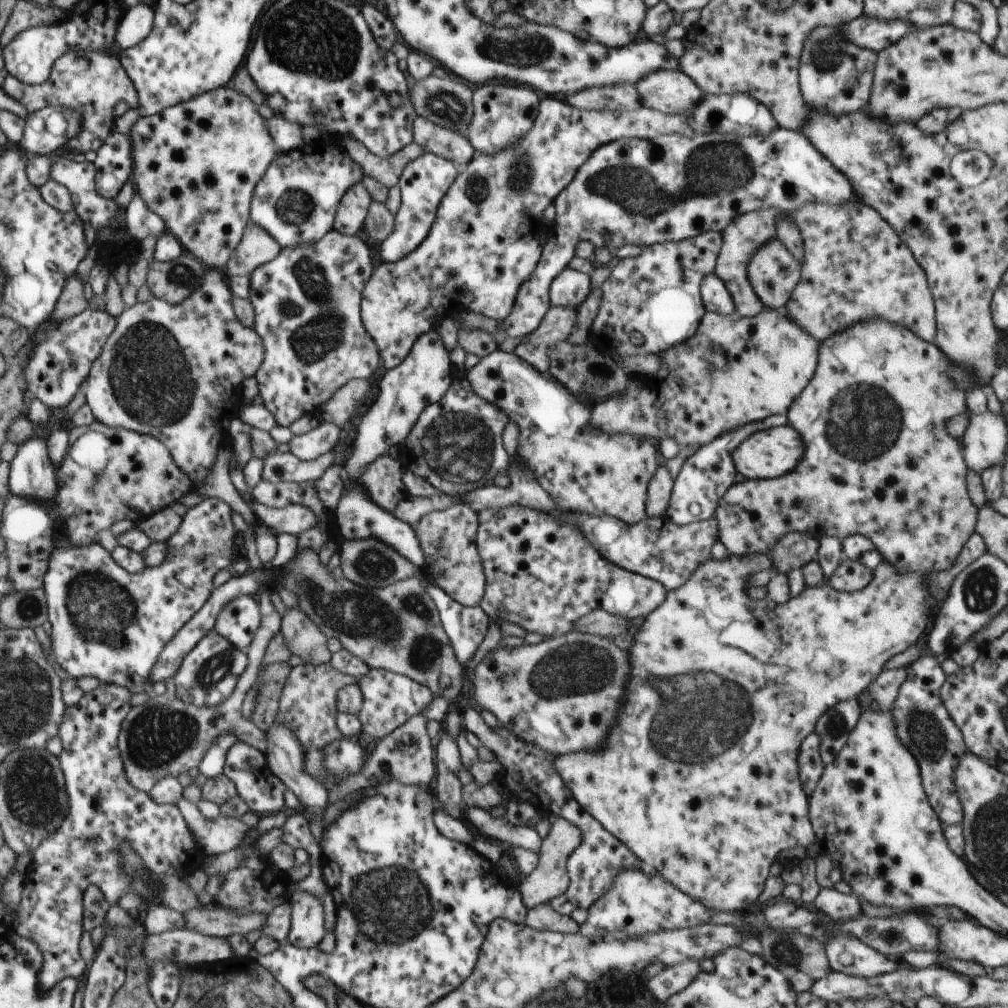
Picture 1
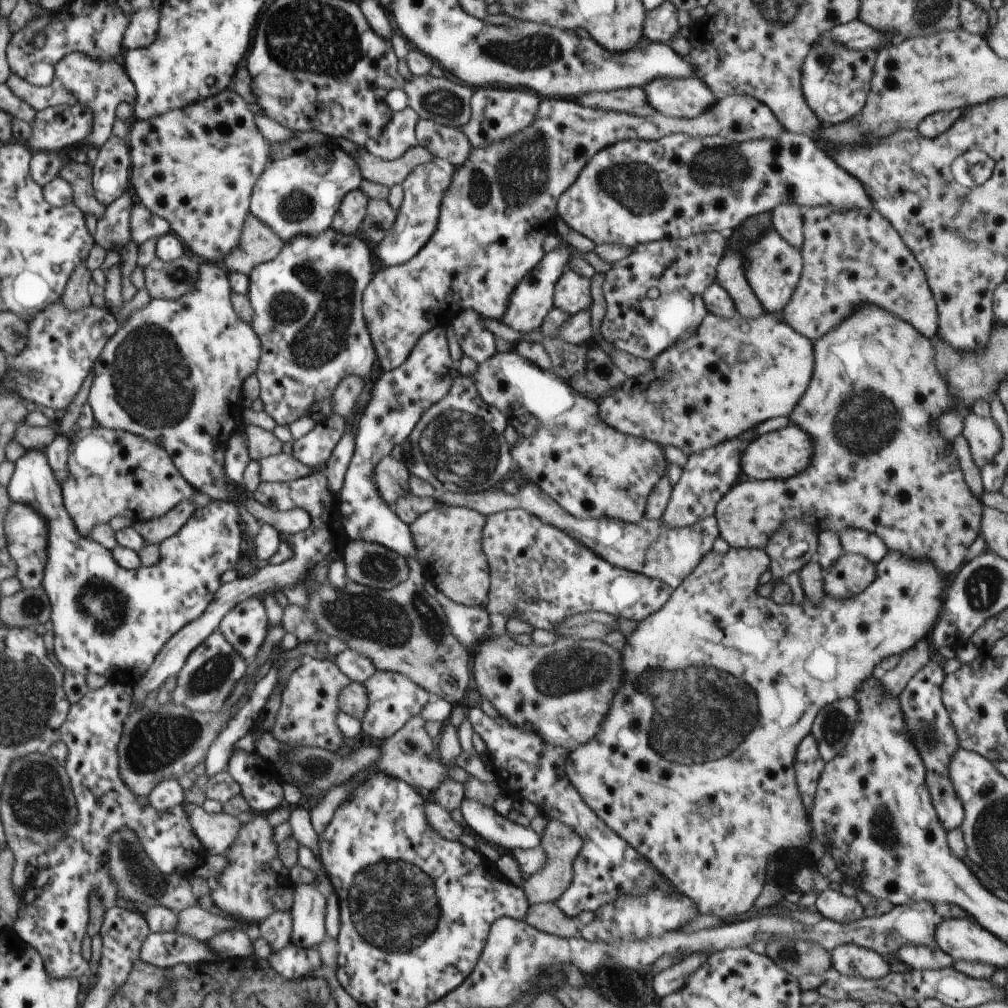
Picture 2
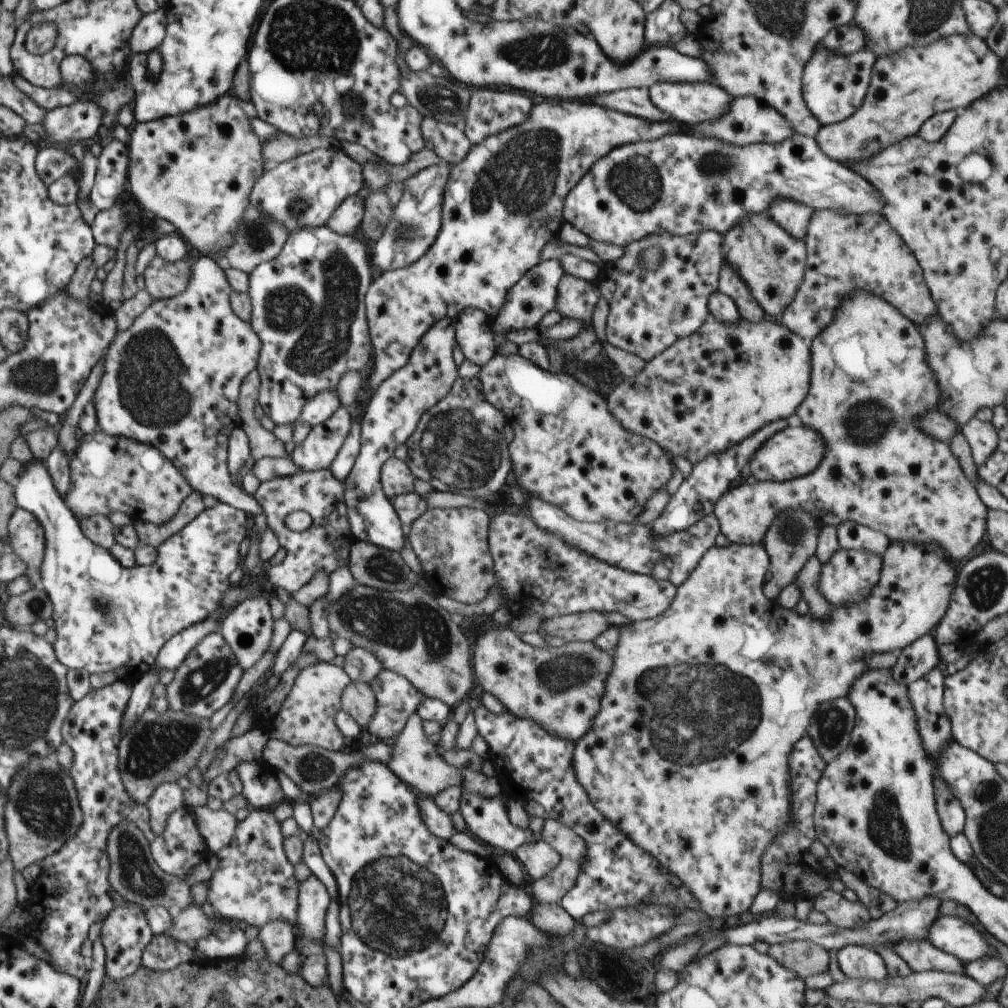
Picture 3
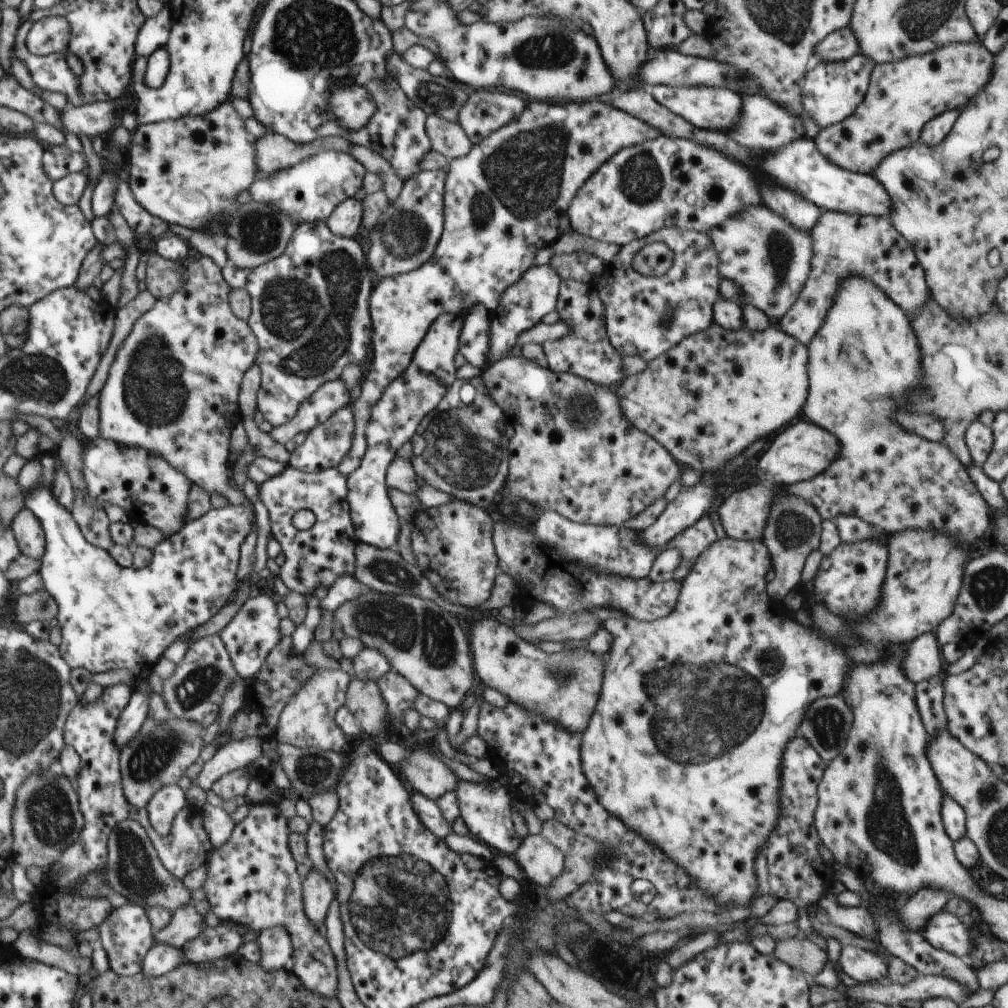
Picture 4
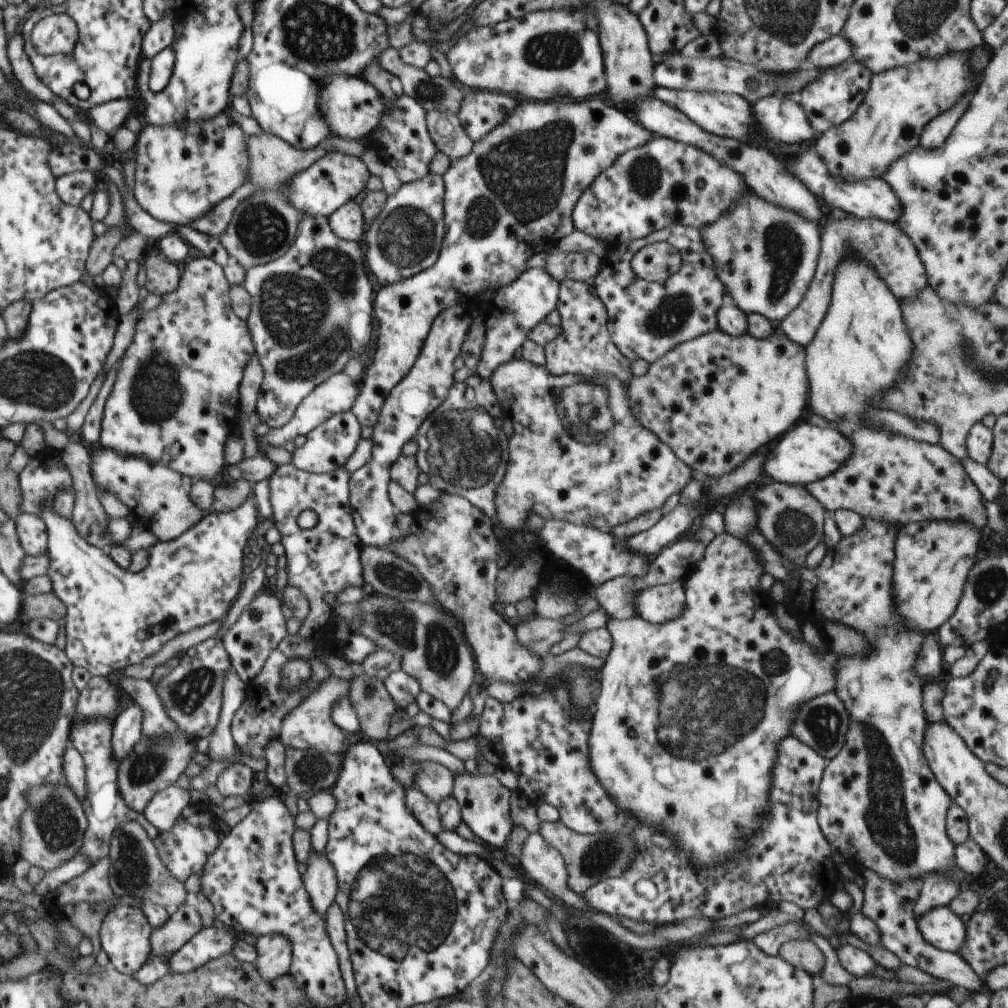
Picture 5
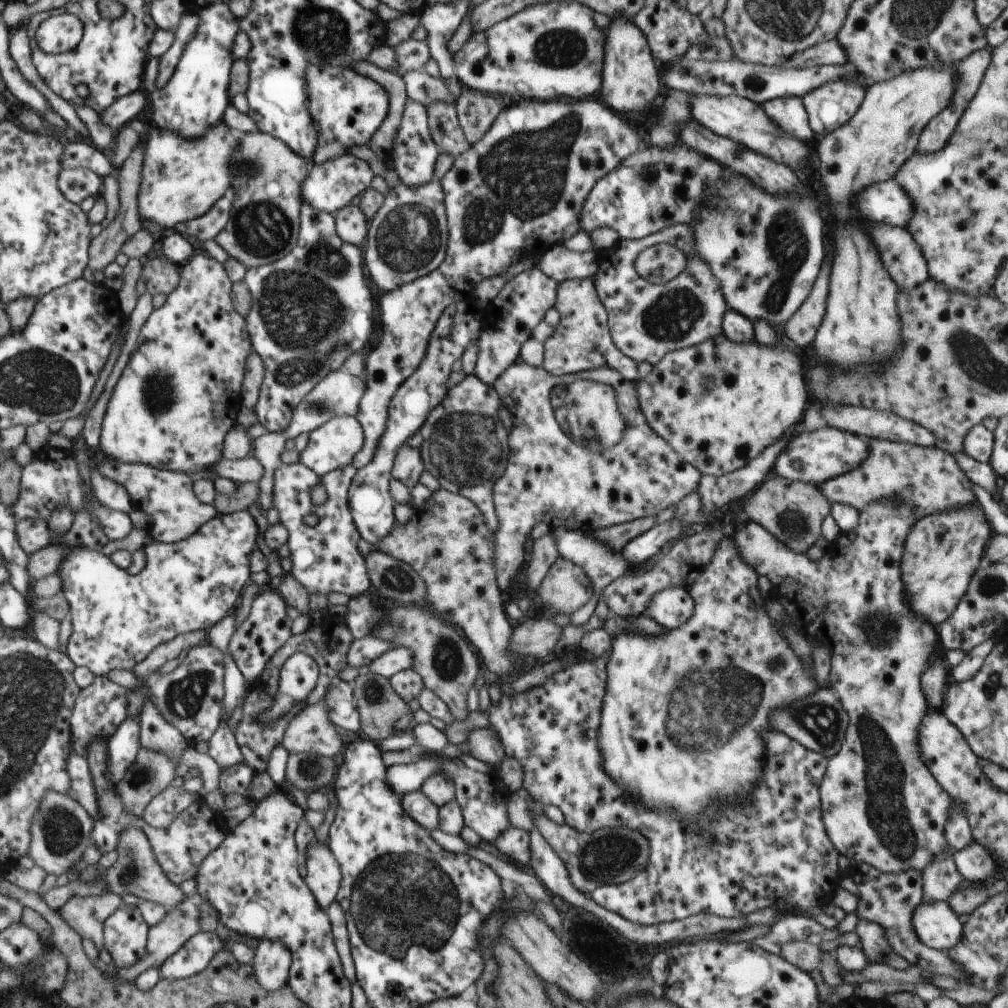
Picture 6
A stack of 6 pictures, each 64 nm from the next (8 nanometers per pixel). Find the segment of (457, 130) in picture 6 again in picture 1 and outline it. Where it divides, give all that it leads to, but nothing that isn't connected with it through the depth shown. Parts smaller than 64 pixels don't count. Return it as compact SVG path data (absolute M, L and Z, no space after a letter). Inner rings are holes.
M417 117L413 123L413 142L425 153L431 153L452 162L462 172L474 157L474 148L466 137L453 132L426 118Z

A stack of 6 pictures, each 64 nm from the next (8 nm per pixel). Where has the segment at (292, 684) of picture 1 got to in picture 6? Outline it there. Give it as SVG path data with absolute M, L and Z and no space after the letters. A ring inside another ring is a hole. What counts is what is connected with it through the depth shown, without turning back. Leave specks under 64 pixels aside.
M324 699L309 703L300 714L296 714L284 732L282 745L290 754L310 753L336 758L343 750L342 736L328 718Z

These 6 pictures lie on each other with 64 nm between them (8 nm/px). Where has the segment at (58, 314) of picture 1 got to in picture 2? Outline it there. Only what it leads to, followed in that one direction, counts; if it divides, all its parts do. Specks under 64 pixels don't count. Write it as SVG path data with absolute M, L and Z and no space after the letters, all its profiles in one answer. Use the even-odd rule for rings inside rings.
M83 261L74 272L65 286L65 292L61 294L60 302L70 310L82 310L91 305L91 297L88 292L89 282L92 280L92 270L88 270Z

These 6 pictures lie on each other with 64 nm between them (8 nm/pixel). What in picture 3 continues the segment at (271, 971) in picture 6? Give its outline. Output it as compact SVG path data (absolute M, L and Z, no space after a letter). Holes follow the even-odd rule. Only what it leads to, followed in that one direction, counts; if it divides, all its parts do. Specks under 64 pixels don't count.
M274 920L259 928L257 937L266 948L266 960L280 966L282 958L294 950L295 933L293 926L286 920Z

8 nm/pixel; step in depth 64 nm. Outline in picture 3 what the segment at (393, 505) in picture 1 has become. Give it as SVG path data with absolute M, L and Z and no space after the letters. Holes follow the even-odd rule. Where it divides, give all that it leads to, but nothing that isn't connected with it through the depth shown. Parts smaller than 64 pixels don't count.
M396 457L388 458L380 472L382 488L388 499L402 493L414 493L414 478L406 460Z

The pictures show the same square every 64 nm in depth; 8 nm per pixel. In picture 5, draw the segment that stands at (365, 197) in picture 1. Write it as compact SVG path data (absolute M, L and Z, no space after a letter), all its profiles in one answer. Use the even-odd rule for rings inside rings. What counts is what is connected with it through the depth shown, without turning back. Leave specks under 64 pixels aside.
M354 200L346 202L335 210L329 217L330 228L338 238L347 241L360 241L364 234L365 219L362 207Z

